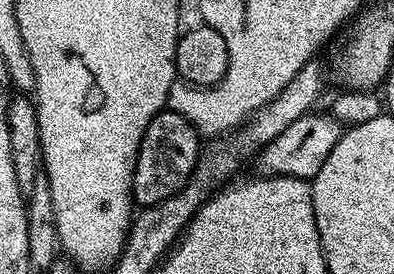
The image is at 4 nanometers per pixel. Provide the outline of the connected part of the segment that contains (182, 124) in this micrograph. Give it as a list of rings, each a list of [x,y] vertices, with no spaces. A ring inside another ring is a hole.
[[[170,110],[157,113],[145,130],[145,138],[137,154],[131,191],[134,203],[149,208],[182,193],[187,186],[187,180],[195,170],[199,143],[201,144],[199,133],[181,114]]]

